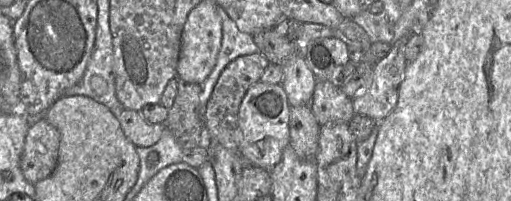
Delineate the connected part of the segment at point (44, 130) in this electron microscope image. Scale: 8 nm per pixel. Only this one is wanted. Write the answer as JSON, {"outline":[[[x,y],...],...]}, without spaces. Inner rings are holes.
{"outline":[[[46,118],[30,125],[21,156],[24,178],[35,185],[51,176],[58,164],[60,133]]]}

